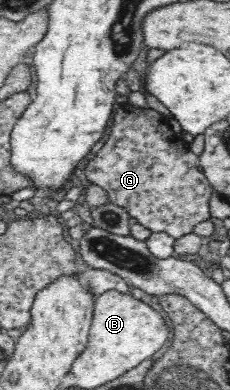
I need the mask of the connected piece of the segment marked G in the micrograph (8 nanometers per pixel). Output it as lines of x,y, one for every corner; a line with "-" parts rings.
120,100
120,107
111,115
111,122
109,137
82,169
89,183
99,185
106,192
108,202
122,207
151,232
167,233
175,240
192,232
197,223
211,217
208,202
212,197
212,185
204,172
198,169
200,158
190,150
189,144
164,115
148,106
138,107

